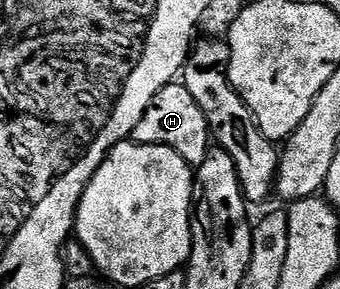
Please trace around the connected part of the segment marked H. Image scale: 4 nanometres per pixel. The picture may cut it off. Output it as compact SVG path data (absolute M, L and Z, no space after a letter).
M181 82L169 83L157 93L153 102L149 102L145 114L141 114L141 122L137 122L130 139L136 144L165 146L181 154L181 158L185 158L185 162L192 166L205 162L213 147L211 127L207 124L205 114L201 106L197 106L193 94L189 94L189 90Z

